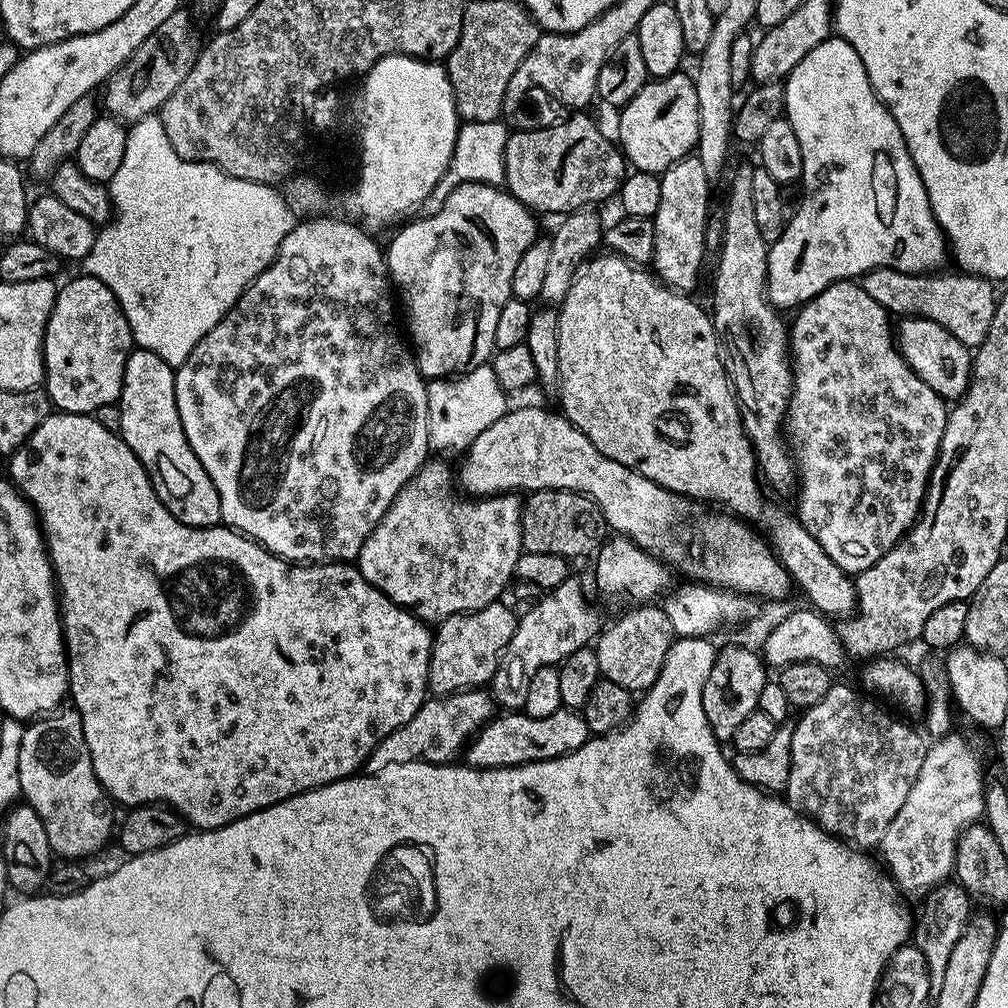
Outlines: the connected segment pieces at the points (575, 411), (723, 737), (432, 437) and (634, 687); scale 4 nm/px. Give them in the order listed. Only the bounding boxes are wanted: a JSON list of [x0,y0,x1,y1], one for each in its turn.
[[558,254,856,618],[702,644,770,742],[427,363,510,454],[594,606,674,694]]

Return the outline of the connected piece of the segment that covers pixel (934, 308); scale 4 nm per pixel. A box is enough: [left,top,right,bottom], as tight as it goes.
[858,268,998,350]

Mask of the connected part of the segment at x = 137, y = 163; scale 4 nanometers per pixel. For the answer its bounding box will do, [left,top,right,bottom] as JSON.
[82,115,298,370]

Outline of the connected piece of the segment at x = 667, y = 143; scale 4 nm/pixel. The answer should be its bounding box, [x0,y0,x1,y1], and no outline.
[619,71,698,174]

